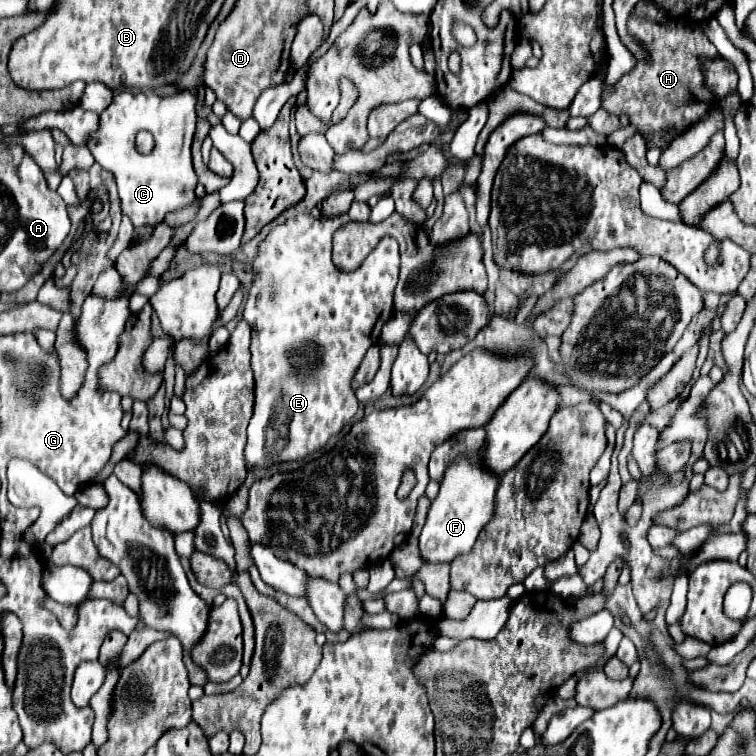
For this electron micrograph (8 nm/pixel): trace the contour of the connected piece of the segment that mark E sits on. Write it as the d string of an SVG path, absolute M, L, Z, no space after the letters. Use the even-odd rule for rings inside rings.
M353 202L351 210L347 214L341 214L337 218L311 218L307 214L297 214L297 216L291 216L285 224L281 226L275 226L267 238L259 244L259 252L251 264L251 270L253 270L253 284L249 288L249 296L245 300L245 308L243 308L243 320L249 322L251 328L251 368L255 372L255 412L253 412L253 418L247 426L247 448L245 448L245 458L247 458L247 468L249 470L263 470L263 468L269 468L273 464L279 464L279 462L287 462L287 460L303 460L305 456L317 452L319 448L323 448L327 444L327 440L335 434L339 434L343 430L343 426L355 416L357 408L359 408L359 402L353 394L353 388L351 388L351 380L365 356L365 352L375 344L373 340L379 340L379 330L381 326L393 316L393 290L397 286L397 276L399 276L399 246L393 238L385 238L381 240L375 250L369 254L367 260L363 260L363 264L353 270L353 272L343 272L339 270L333 262L331 262L331 238L333 238L333 232L341 226L341 224L347 224L351 220L367 220L369 216L369 204L365 202ZM307 346L313 346L313 354L309 354L309 364L315 364L315 366L307 366L305 372L297 372L295 366L291 366L287 354L305 354Z

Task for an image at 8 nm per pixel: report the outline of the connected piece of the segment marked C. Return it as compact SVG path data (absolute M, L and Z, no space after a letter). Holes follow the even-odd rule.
M123 90L115 94L107 110L101 112L99 130L89 136L87 148L103 170L115 174L121 210L131 218L135 228L157 224L165 214L185 208L195 200L193 190L197 186L197 176L191 166L191 142L197 122L195 104L197 98L189 90L165 98ZM139 130L147 130L155 138L155 148L147 156L135 150L135 136Z

